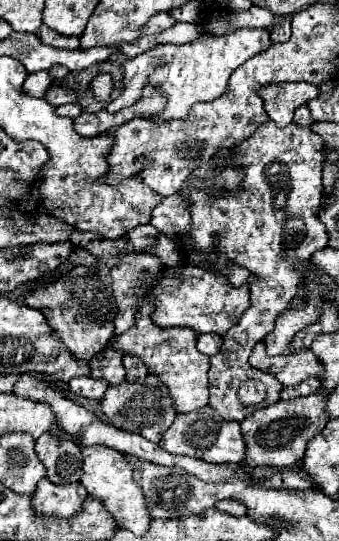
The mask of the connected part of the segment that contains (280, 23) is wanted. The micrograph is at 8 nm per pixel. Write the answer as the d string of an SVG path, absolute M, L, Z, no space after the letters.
M289 16L275 18L273 26L269 28L269 34L271 42L287 42L291 38L291 18Z

